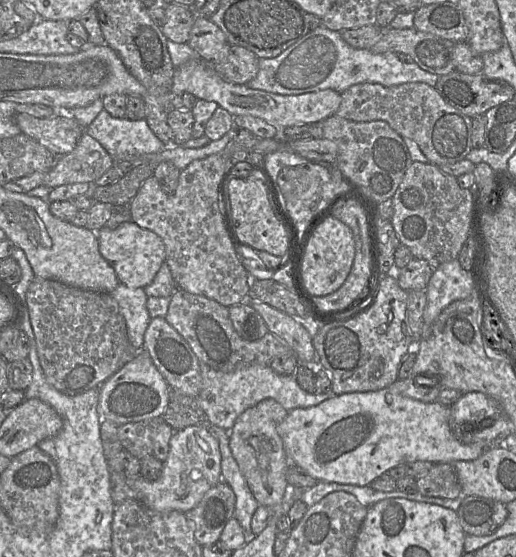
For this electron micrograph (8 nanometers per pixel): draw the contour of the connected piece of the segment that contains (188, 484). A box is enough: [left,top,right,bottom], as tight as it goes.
[125,425,222,513]

